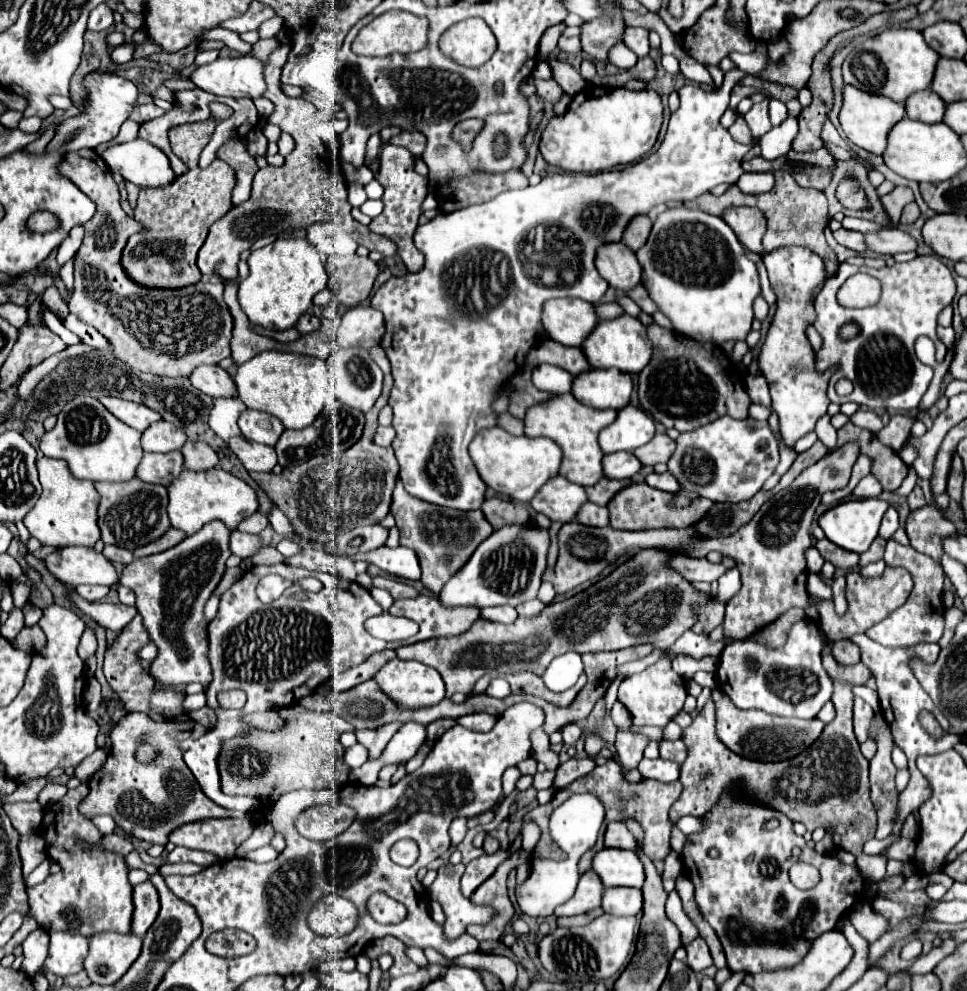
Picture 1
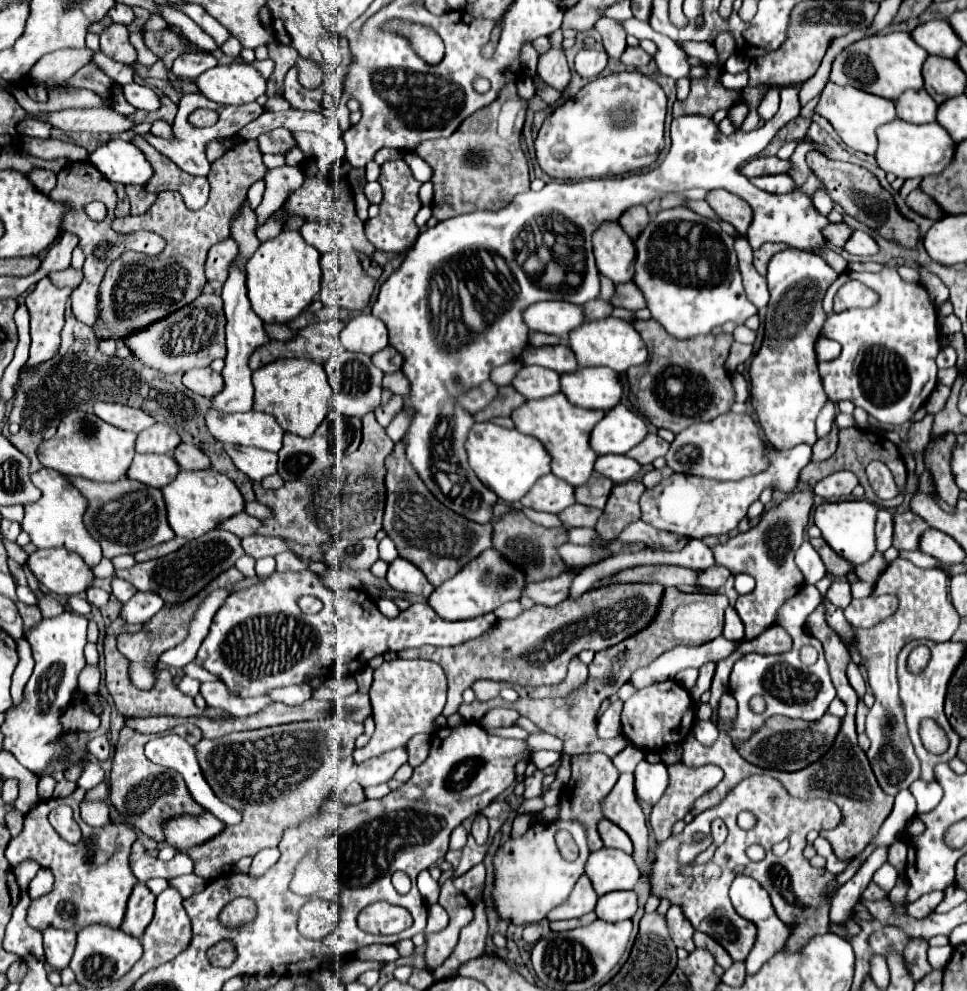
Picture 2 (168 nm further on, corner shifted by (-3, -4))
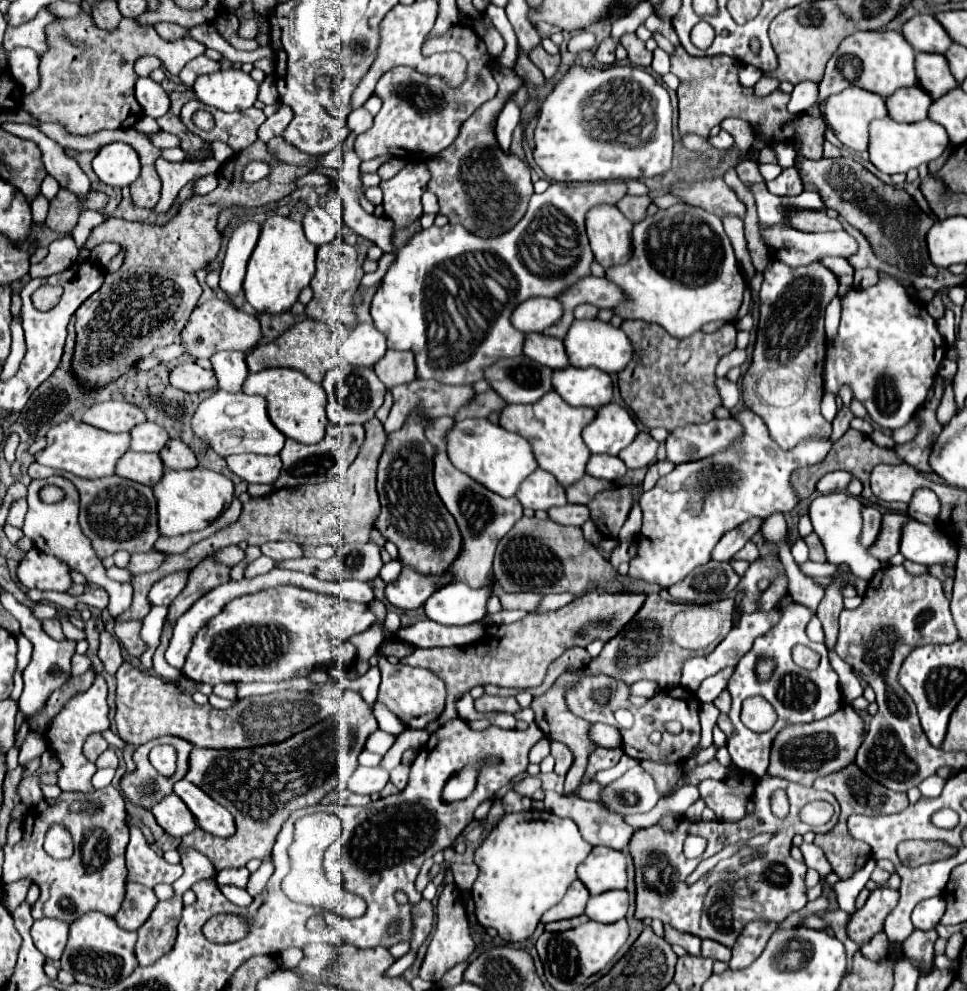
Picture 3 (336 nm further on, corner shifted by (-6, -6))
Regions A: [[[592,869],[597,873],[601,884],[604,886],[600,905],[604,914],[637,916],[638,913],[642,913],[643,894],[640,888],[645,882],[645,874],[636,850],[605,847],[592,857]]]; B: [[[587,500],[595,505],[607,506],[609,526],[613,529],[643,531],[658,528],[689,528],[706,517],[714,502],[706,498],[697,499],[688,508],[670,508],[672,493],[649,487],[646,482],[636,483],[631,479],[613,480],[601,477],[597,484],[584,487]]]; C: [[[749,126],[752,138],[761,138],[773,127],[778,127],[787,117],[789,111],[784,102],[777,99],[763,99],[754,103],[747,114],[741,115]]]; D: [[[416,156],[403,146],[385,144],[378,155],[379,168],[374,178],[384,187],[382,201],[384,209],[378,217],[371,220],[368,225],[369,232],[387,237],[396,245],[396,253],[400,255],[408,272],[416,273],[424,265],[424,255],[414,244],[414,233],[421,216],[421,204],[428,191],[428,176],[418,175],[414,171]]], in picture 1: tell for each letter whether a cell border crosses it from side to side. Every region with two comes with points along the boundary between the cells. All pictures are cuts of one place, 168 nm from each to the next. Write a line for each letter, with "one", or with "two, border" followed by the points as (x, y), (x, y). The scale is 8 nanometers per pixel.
A: two, border (604, 888), (630, 886), (639, 889)
B: two, border (633, 483), (621, 488), (606, 505)
C: two, border (770, 99), (767, 114), (768, 120), (773, 126)
D: one

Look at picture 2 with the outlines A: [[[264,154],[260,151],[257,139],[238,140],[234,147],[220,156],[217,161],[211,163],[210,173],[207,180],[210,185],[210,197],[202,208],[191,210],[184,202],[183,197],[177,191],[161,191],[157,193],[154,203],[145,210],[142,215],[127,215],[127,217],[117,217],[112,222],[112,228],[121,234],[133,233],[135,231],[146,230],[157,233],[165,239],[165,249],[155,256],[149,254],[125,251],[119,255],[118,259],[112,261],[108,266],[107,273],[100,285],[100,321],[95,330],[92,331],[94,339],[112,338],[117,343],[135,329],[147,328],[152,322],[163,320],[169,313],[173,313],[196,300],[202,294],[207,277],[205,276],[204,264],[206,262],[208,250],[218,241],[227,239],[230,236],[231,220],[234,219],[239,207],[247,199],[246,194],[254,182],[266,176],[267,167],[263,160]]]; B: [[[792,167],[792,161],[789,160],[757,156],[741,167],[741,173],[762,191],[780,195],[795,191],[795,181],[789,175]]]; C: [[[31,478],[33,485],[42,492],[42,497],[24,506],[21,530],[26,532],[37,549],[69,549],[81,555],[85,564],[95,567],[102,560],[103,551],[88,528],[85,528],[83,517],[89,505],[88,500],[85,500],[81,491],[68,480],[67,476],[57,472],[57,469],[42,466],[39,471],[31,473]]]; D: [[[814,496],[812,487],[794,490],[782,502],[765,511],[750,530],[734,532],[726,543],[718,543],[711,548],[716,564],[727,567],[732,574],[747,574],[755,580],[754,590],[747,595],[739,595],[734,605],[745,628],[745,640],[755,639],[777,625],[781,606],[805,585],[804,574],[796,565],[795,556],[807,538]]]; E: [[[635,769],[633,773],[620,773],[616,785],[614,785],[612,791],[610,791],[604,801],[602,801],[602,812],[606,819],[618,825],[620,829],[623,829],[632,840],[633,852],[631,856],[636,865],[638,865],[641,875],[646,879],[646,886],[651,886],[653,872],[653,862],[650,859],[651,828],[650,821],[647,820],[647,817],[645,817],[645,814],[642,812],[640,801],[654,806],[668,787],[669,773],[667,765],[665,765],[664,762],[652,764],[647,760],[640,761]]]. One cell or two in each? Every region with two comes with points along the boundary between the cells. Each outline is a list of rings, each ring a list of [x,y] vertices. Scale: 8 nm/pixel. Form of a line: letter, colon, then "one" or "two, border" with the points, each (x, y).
A: one
B: two, border (788, 174), (786, 172), (764, 174), (750, 179)
C: one
D: one
E: two, border (634, 772), (633, 787), (635, 796), (640, 800)

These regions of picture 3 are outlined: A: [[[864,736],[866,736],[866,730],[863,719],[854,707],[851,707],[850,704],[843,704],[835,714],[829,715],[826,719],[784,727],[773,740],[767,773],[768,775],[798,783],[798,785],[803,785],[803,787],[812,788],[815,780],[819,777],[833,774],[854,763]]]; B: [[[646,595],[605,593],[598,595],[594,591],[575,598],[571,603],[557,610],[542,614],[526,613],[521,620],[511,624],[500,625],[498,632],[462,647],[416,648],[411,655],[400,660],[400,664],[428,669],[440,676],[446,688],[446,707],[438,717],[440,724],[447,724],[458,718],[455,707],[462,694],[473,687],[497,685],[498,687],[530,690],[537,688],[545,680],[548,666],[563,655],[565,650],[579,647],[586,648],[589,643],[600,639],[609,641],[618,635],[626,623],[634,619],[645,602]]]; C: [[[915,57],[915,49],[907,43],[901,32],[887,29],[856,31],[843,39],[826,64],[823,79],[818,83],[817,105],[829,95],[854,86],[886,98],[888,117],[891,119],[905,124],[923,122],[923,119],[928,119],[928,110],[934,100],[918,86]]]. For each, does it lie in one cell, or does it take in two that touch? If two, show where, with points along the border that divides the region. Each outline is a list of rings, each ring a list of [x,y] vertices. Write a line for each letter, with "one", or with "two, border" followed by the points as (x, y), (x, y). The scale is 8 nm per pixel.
A: one
B: one
C: two, border (917, 86), (900, 87), (886, 98)

